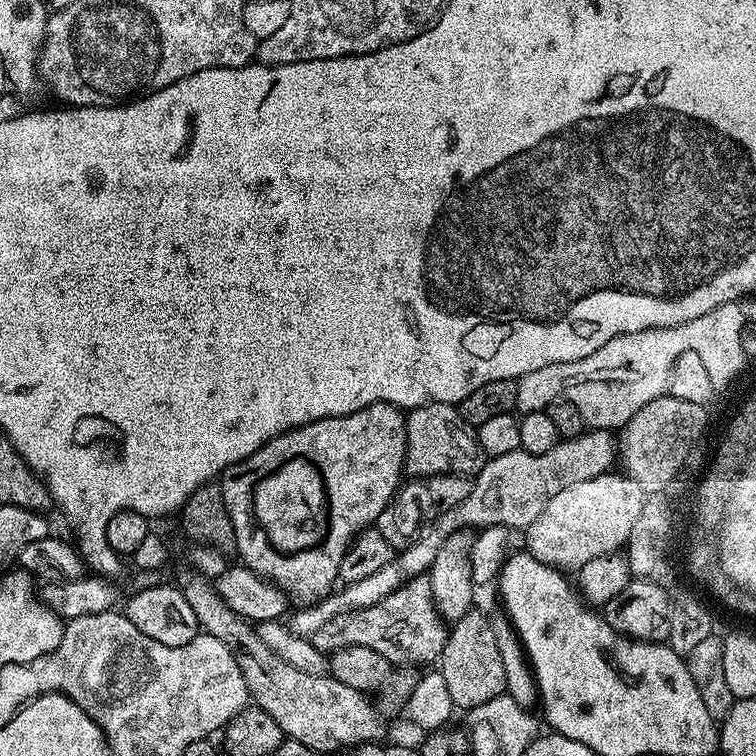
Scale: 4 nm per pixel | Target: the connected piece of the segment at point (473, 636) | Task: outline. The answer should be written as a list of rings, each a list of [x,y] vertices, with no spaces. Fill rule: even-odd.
[[[473,610],[458,618],[450,628],[448,641],[438,661],[438,670],[442,678],[446,678],[446,686],[450,690],[450,698],[457,709],[467,710],[474,706],[482,706],[482,702],[490,702],[490,698],[505,695],[506,675],[502,668],[502,657],[498,652],[498,641],[495,638],[493,621],[484,612]]]

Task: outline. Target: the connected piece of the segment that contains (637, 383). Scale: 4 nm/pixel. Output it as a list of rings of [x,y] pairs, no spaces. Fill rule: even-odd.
[[[733,302],[718,306],[710,314],[702,314],[702,318],[694,318],[685,324],[679,324],[673,328],[651,328],[645,332],[634,334],[622,334],[615,336],[606,346],[594,350],[586,358],[578,362],[562,362],[554,366],[542,366],[542,370],[534,370],[530,374],[520,377],[516,381],[518,398],[516,399],[516,412],[543,412],[549,404],[556,400],[568,400],[582,414],[585,425],[592,430],[620,430],[627,424],[646,402],[654,402],[654,398],[665,395],[668,392],[668,379],[672,377],[674,362],[682,354],[696,352],[698,355],[704,352],[712,364],[716,364],[716,376],[741,375],[746,365],[746,357],[742,350],[742,334],[746,317],[740,309],[739,303]]]

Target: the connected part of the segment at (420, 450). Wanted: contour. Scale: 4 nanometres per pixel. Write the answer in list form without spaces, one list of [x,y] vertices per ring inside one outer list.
[[[434,402],[411,409],[406,416],[406,454],[404,472],[409,477],[421,476],[466,476],[475,477],[484,467],[486,457],[473,425],[462,418],[455,404]]]

